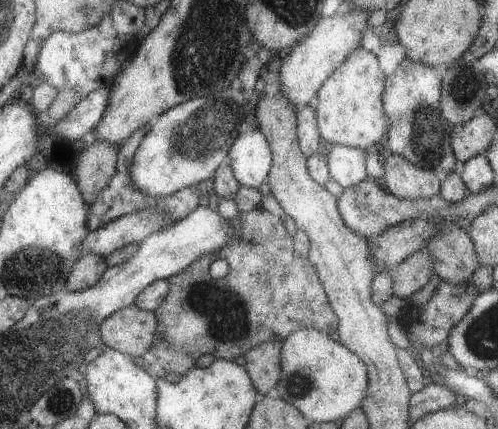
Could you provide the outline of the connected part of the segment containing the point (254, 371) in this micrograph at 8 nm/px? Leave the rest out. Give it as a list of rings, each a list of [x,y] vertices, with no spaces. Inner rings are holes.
[[[282,340],[263,342],[248,350],[245,368],[253,386],[264,396],[278,385],[280,379],[280,348]]]

